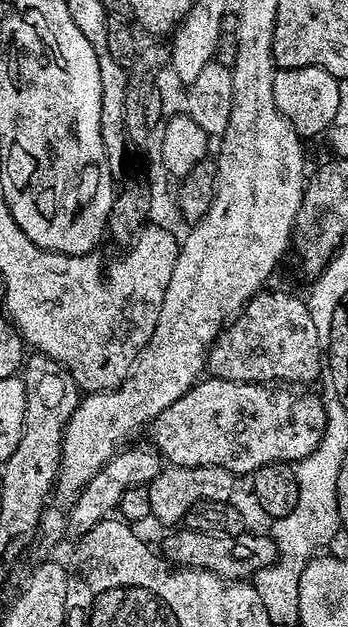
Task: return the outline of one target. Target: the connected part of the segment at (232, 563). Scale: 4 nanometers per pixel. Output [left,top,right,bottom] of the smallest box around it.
[162,529,276,581]

